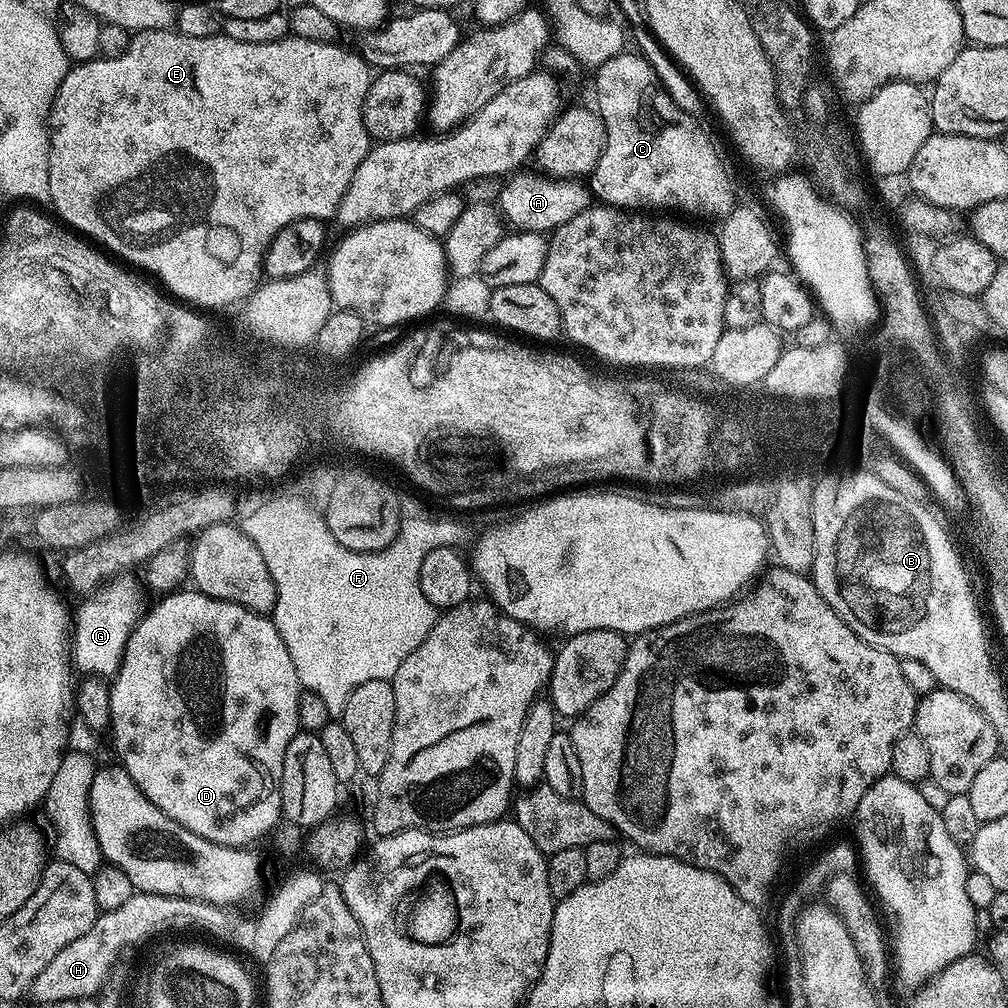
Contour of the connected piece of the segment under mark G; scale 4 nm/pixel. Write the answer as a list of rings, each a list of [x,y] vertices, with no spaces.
[[[120,574],[109,579],[91,593],[74,612],[74,627],[70,632],[70,651],[77,669],[84,674],[114,674],[120,669],[120,663],[126,650],[126,642],[142,615],[140,607],[144,596],[140,593],[140,584],[130,574]]]

